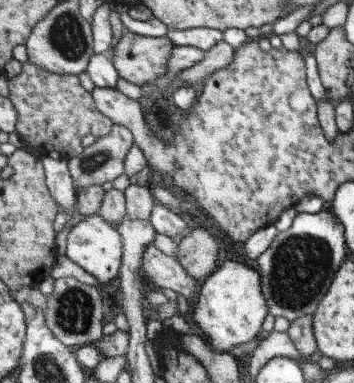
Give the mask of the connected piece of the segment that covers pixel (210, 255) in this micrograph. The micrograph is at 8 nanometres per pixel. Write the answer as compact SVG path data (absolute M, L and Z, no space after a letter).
M195 228L177 242L175 258L190 277L201 281L216 270L218 242L204 228Z

